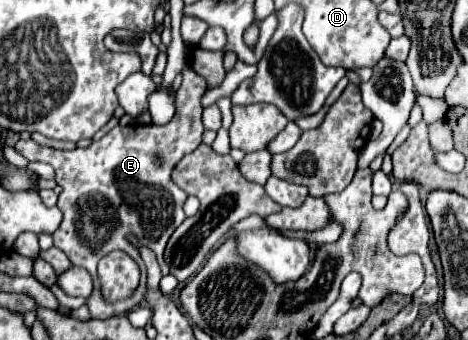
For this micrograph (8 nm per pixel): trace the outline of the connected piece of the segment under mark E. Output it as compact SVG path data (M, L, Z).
M184 66L182 84L176 98L176 116L166 126L156 124L130 124L116 126L98 142L92 142L88 148L74 150L54 150L36 144L34 140L18 140L16 150L30 162L50 164L62 186L62 196L58 198L58 208L64 214L60 228L54 232L54 246L62 250L74 266L86 268L94 282L98 282L96 264L102 256L112 250L122 250L130 258L140 258L138 250L126 240L128 234L134 234L144 246L152 248L162 276L168 274L168 266L162 258L164 246L172 232L184 222L184 200L186 194L180 190L172 178L172 168L190 152L194 152L202 142L202 106L200 96L206 92L204 78Z

